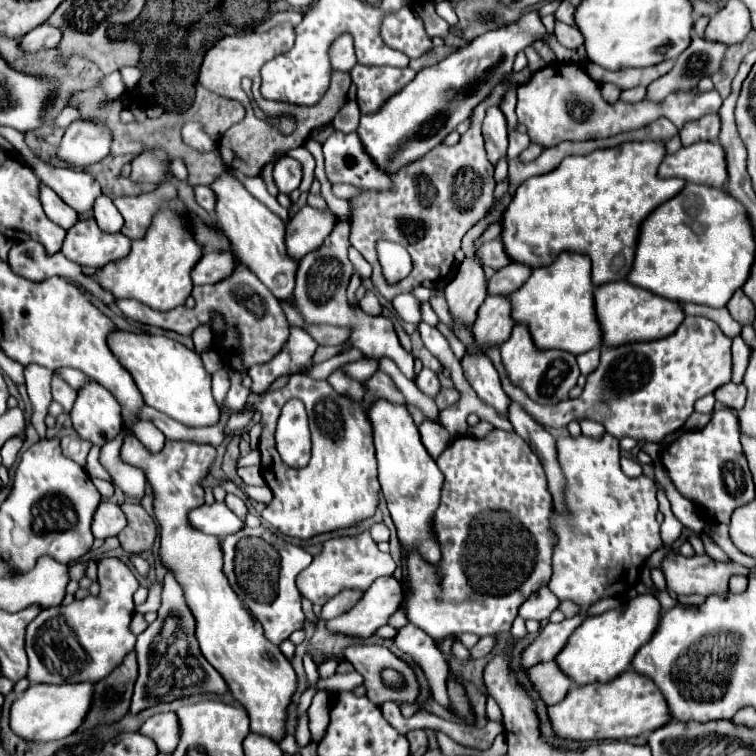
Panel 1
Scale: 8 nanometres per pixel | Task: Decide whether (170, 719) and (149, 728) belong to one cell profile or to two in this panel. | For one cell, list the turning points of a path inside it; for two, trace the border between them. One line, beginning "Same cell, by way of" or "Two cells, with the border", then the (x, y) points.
Same cell, by way of (159, 729)

